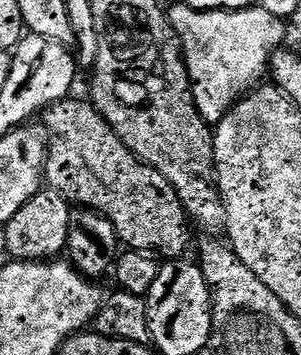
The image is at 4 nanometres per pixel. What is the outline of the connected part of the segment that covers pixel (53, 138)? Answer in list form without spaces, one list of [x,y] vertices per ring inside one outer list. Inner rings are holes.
[[[74,100],[58,101],[45,110],[44,124],[50,132],[45,184],[72,199],[75,206],[95,209],[107,217],[127,250],[167,253],[165,256],[170,259],[185,258],[190,249],[191,226],[172,183],[160,171],[138,160],[89,100]]]

